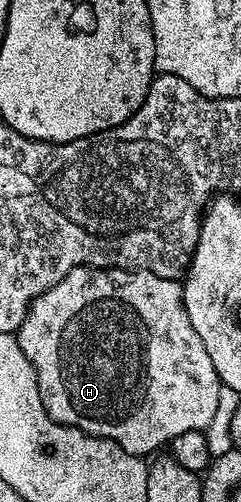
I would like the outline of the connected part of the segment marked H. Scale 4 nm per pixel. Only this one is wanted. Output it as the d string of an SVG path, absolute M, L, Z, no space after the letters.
M79 266L33 300L20 325L18 341L36 370L36 388L45 412L63 426L109 438L126 452L148 456L159 446L167 447L182 432L207 431L214 420L222 383L206 344L186 316L184 288L177 279L154 276L149 270Z

